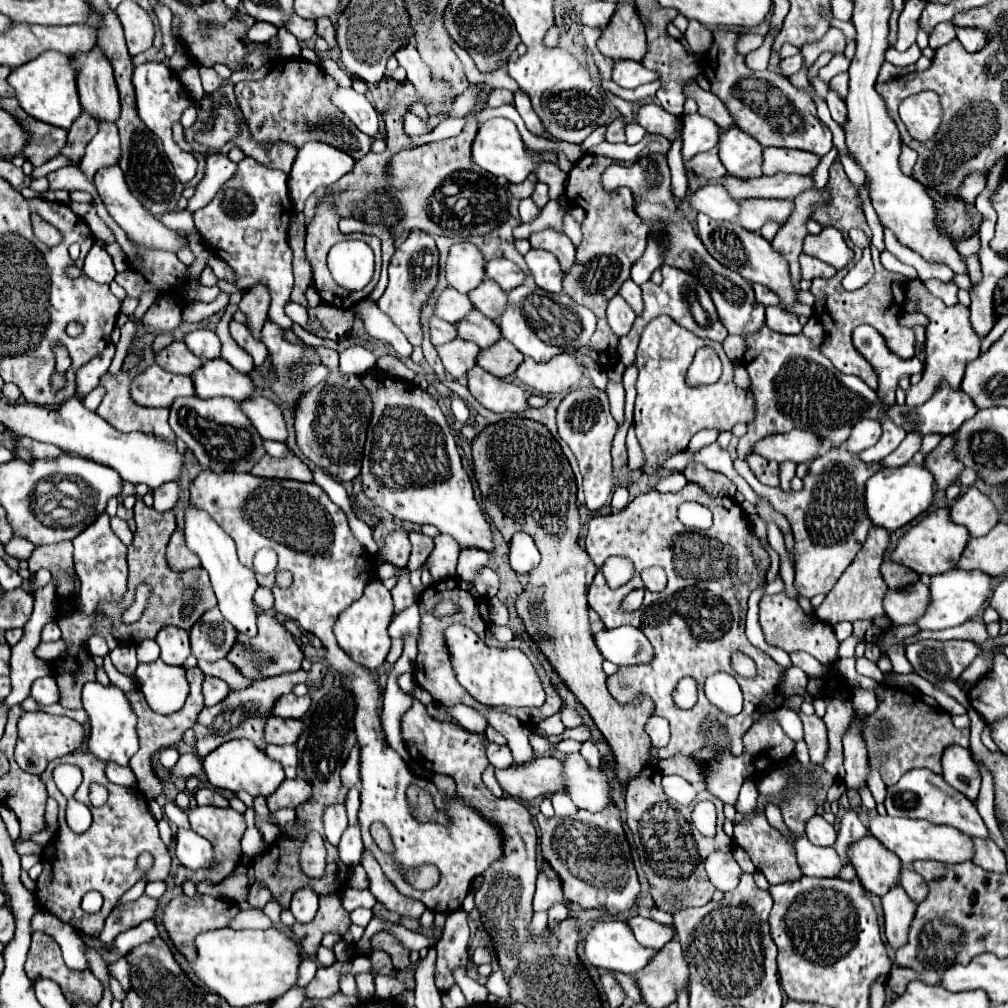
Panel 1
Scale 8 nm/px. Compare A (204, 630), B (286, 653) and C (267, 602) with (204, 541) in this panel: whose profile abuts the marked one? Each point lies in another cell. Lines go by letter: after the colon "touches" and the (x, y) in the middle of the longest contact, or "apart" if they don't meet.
A: touches (225, 618)
B: touches (256, 625)
C: touches (254, 600)

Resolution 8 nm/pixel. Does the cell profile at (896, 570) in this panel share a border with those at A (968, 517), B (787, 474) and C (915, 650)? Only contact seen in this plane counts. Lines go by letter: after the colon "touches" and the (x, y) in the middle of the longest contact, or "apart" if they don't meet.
A: apart
B: apart
C: apart

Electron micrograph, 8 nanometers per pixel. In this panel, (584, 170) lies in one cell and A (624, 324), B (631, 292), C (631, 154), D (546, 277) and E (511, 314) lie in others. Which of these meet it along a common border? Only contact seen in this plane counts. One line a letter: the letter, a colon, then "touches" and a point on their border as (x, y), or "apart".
A: touches (606, 317)
B: touches (622, 283)
C: touches (605, 156)
D: touches (562, 281)
E: touches (590, 310)

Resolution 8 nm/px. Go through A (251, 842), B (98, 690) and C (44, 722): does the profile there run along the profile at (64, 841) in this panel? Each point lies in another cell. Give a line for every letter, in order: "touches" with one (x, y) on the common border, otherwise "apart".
A: apart
B: touches (97, 756)
C: touches (55, 759)

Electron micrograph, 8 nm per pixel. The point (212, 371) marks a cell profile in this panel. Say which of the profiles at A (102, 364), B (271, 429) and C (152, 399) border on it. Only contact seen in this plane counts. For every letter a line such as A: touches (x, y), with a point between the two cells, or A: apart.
A: apart
B: touches (248, 397)
C: touches (193, 384)

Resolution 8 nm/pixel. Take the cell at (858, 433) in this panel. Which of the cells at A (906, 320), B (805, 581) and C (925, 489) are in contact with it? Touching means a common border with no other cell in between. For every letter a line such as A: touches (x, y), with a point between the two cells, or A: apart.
A: apart
B: touches (849, 450)
C: apart

